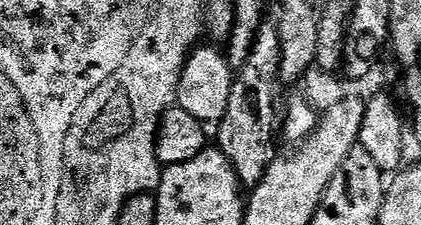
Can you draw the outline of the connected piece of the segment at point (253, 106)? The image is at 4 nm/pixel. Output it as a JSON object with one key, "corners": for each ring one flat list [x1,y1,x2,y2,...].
{"corners":[[263,23,257,29,257,34,251,47,251,55,247,55,247,63,236,70,231,99,227,103,227,111,216,126,216,148,227,155,235,175,242,186,258,185,267,175,269,164,272,163,273,150,273,92,279,86,281,75,281,40,276,24]]}

